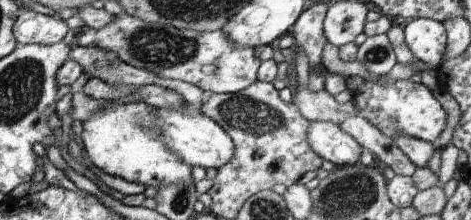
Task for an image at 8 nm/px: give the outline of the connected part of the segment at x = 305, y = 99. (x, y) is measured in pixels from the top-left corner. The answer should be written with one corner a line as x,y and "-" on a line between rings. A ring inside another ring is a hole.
297,51
297,59
293,62
294,74
298,81
298,89
292,103
298,107
300,115
310,122
332,121
341,125
350,117
360,116
360,109
354,101
340,104
326,89
312,93
308,89
310,70
306,53

